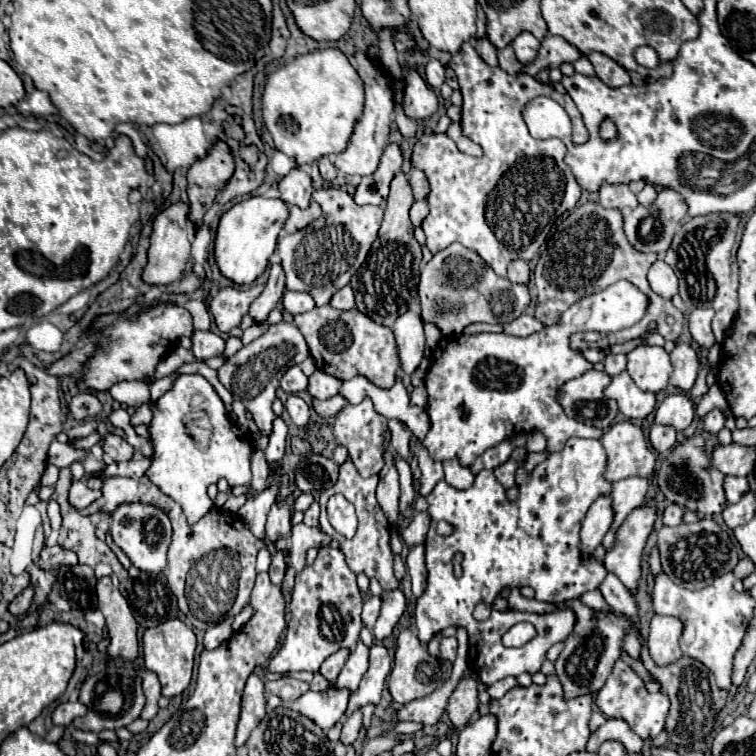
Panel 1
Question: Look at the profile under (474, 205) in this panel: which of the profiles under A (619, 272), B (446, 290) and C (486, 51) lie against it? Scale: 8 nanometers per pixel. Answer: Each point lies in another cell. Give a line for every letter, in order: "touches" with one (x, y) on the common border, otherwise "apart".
A: touches (559, 220)
B: touches (476, 252)
C: touches (481, 56)

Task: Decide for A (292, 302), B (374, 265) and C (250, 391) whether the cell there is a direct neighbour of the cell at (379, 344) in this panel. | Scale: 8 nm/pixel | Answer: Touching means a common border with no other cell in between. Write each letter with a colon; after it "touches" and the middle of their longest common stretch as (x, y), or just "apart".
A: touches (304, 312)
B: touches (372, 318)
C: touches (303, 335)

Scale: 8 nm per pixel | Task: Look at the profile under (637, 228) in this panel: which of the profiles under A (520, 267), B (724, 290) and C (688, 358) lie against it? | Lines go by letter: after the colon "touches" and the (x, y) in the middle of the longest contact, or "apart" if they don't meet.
A: apart
B: touches (672, 239)
C: apart

